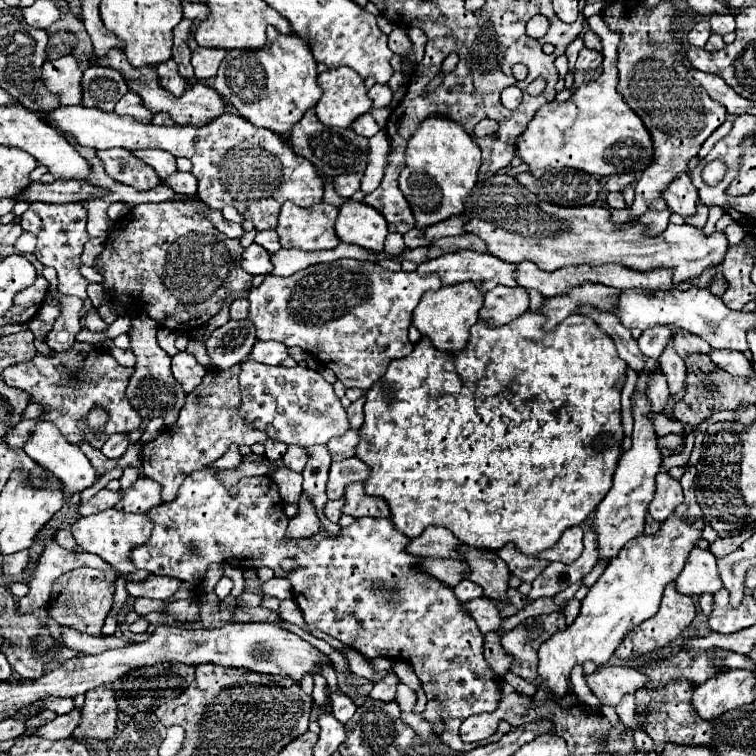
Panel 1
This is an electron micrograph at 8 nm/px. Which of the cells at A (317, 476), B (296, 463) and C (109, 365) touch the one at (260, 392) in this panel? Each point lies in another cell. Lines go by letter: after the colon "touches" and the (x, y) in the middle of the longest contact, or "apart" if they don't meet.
A: touches (316, 444)
B: touches (298, 445)
C: apart

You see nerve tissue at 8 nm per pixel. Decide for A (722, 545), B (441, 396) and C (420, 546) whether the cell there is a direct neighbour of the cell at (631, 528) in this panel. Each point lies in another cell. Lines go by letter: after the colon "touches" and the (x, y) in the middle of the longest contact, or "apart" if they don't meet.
A: apart
B: touches (610, 484)
C: apart

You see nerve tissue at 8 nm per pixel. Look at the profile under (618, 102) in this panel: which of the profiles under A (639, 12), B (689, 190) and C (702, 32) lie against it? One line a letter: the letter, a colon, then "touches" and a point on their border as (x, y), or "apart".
A: touches (625, 99)
B: apart
C: apart

